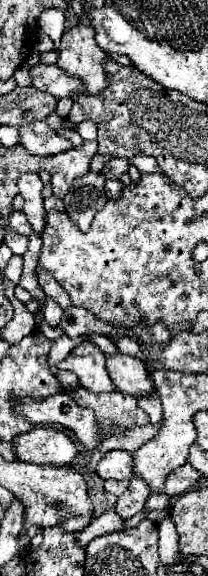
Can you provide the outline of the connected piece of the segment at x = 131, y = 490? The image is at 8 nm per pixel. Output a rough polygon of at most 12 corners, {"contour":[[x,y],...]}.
{"contour":[[133,476],[117,498],[121,518],[133,518],[145,508],[149,486]]}

